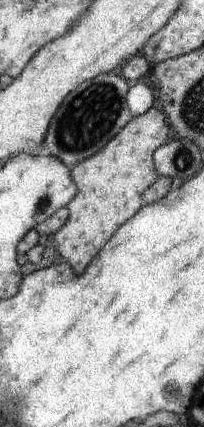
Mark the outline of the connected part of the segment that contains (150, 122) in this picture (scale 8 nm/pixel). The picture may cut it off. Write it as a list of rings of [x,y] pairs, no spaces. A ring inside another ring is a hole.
[[[151,107],[145,115],[133,116],[99,153],[70,169],[77,195],[66,205],[69,209],[67,223],[54,233],[49,243],[55,245],[57,253],[71,265],[75,275],[83,275],[85,267],[113,237],[113,233],[143,207],[141,195],[155,183],[158,176],[152,155],[172,136],[165,115]]]

